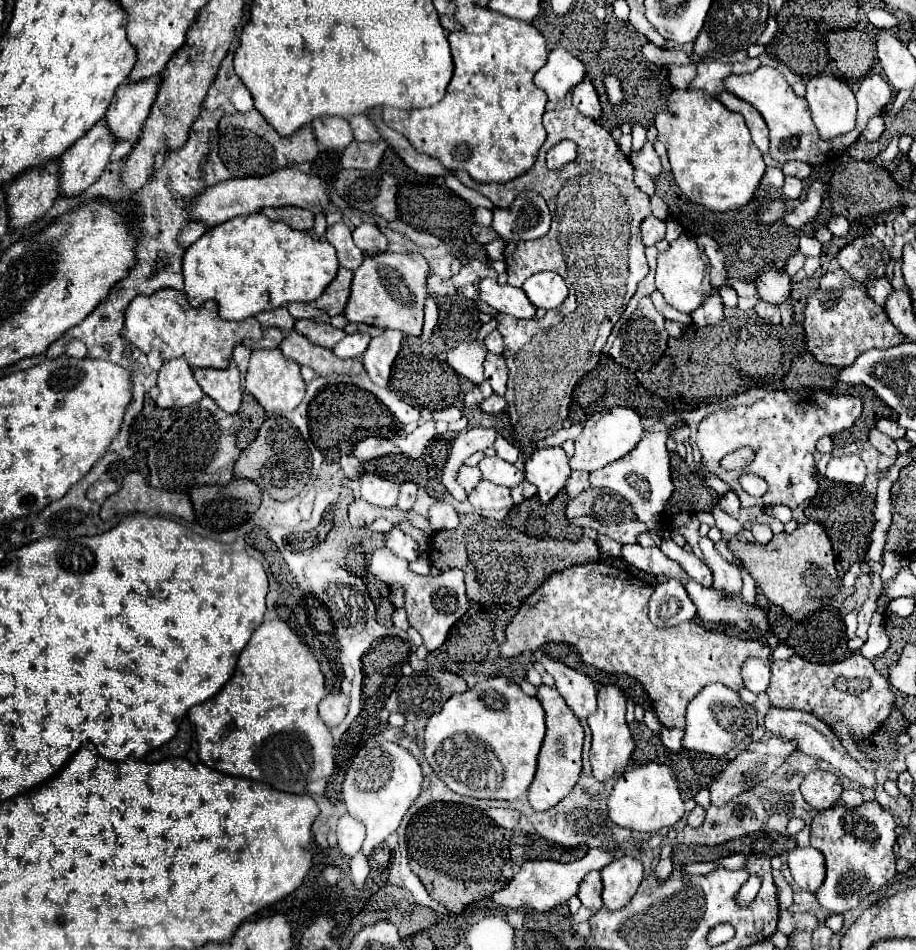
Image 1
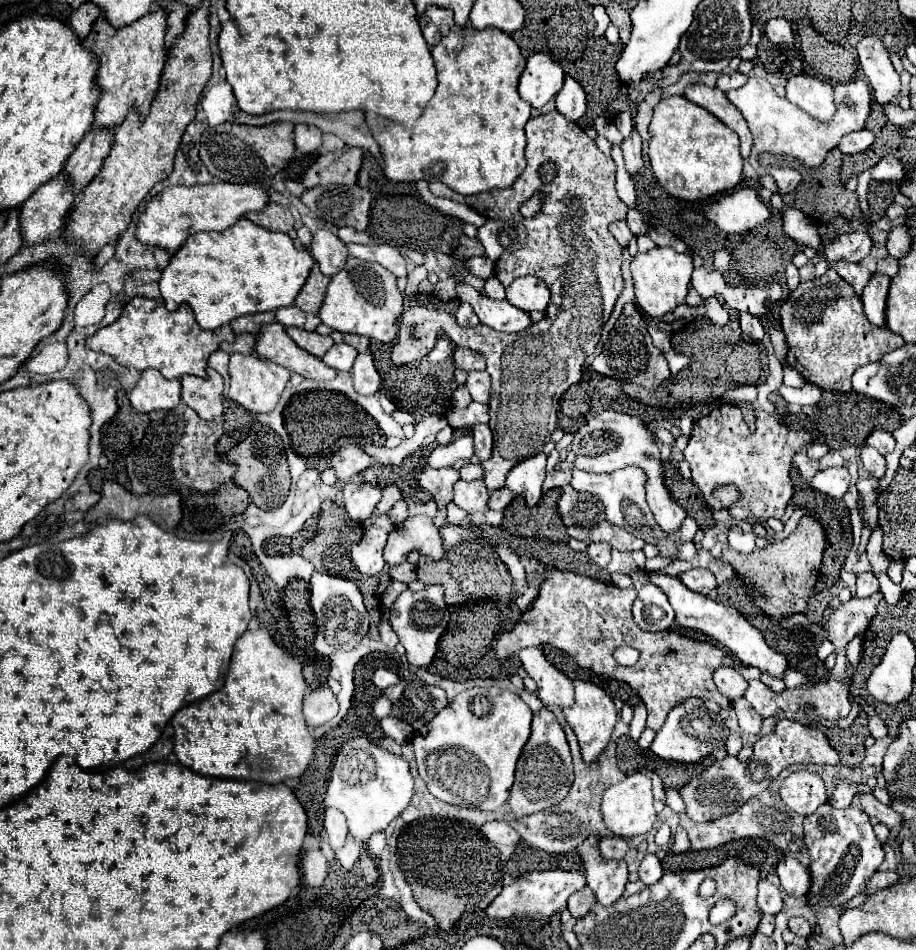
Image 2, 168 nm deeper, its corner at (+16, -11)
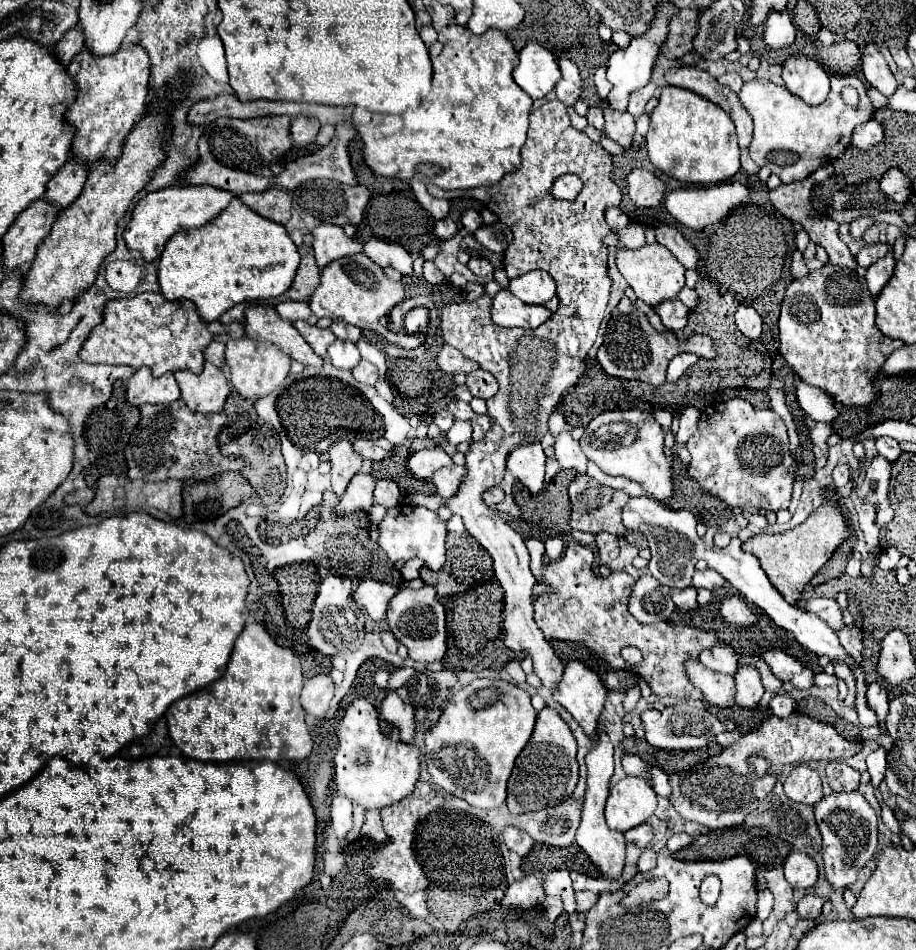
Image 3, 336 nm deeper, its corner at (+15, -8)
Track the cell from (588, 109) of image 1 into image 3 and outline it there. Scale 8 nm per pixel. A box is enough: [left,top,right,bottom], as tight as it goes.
[555,57,583,107]

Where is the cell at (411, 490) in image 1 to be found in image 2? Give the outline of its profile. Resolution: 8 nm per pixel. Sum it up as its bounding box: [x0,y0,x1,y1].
[378,486,402,514]

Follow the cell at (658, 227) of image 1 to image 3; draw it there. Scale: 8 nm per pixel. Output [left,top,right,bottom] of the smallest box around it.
[605,207,627,231]

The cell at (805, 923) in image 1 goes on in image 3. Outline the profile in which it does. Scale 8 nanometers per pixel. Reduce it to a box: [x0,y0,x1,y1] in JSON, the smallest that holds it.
[797,895,825,919]

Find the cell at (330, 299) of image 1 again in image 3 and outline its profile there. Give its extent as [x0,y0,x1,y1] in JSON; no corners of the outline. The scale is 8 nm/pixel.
[287,245,321,303]

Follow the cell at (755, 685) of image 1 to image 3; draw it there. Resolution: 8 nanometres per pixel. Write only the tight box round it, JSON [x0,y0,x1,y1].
[699,645,737,677]

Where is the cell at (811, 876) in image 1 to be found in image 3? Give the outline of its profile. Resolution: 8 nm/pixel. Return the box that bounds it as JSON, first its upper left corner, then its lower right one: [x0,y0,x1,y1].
[785,853,817,889]

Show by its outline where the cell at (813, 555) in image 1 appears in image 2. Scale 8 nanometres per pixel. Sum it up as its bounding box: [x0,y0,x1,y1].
[722,516,826,620]

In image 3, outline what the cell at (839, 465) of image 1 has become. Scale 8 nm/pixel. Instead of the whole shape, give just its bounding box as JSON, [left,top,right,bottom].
[833,465,851,487]

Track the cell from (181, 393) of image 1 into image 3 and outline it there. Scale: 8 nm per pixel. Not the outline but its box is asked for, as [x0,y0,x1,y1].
[127,367,179,405]

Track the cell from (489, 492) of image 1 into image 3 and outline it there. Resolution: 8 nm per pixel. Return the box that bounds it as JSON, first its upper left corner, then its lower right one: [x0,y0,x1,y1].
[433,465,467,499]

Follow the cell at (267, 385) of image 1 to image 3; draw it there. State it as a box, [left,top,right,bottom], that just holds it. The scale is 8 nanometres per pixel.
[225,337,291,401]

